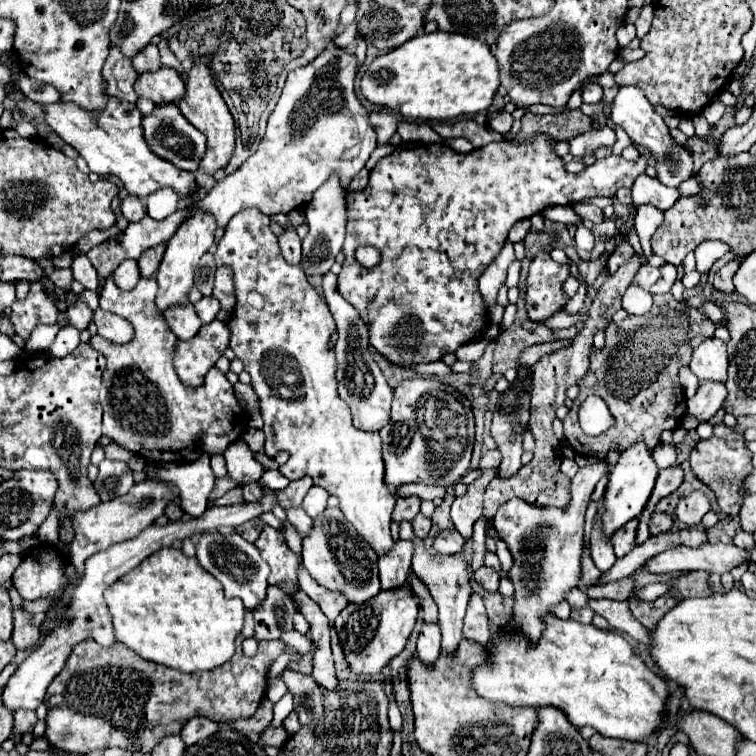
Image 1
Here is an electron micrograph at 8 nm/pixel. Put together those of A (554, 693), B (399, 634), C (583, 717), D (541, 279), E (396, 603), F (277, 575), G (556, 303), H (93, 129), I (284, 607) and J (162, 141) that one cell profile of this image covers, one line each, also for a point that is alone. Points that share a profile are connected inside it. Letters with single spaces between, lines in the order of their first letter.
A C
B E
D G
F
H
I
J

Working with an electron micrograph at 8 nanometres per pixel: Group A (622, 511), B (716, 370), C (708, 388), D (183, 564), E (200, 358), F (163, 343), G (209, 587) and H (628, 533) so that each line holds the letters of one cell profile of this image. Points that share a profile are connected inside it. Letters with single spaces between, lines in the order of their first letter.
A
B
C
D G
E
F
H

